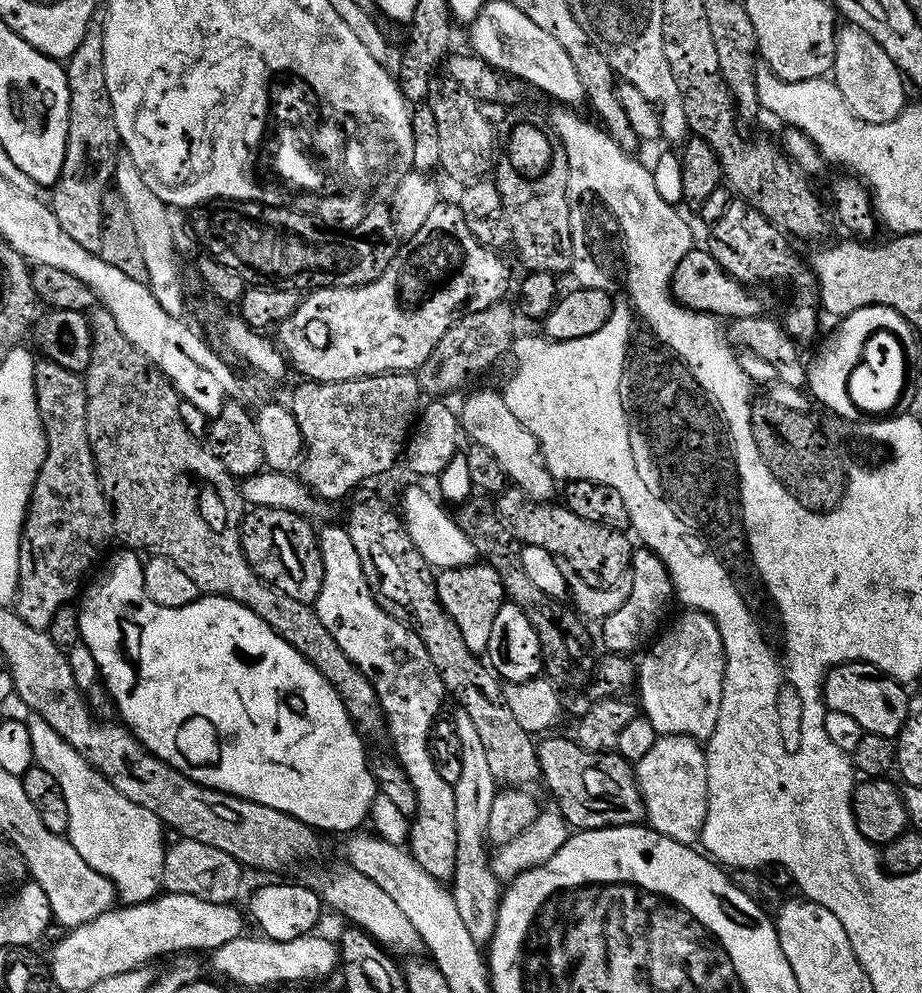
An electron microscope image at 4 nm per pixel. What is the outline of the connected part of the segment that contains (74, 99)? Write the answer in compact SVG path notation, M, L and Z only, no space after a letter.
M107 7L94 10L90 22L86 26L86 34L82 34L82 42L78 42L78 50L70 54L66 61L68 89L70 90L70 106L68 107L68 129L66 130L66 154L62 158L62 170L56 183L51 185L52 200L50 207L58 226L66 230L74 242L89 250L99 249L102 234L102 198L113 183L112 175L116 169L116 157L122 151L118 126L114 122L114 106L110 102L110 94L106 90L106 66L102 54L102 38L106 22Z

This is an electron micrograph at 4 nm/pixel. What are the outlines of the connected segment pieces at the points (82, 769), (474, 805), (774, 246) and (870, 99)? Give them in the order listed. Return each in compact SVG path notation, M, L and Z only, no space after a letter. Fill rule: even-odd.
M33 715L31 719L27 721L27 725L32 759L35 767L54 774L58 786L62 786L62 794L66 798L66 810L68 811L66 835L74 846L74 850L78 850L78 854L82 854L82 858L91 868L112 883L119 899L125 905L151 900L162 888L162 866L166 851L165 825L160 823L157 816L150 814L150 810L146 810L146 806L138 806L134 802L130 802L130 798L123 796L101 772L97 772L91 764L87 764L82 758L82 754L78 754L78 750L74 750L74 746L67 744L43 718Z
M457 709L452 719L458 730L458 742L461 743L461 773L458 782L453 785L455 833L458 834L458 846L455 847L455 874L452 879L452 893L455 905L470 938L479 946L487 945L497 922L497 910L502 895L501 883L492 871L490 850L486 839L488 819L492 802L498 791L498 781L493 778L487 765L486 750L482 738L475 729L474 722L464 709Z
M736 198L731 201L719 221L711 225L712 245L710 251L715 258L719 271L727 272L745 286L760 284L769 280L776 284L785 280L796 287L796 293L788 304L788 309L782 315L784 329L792 335L793 340L803 342L812 340L820 328L821 309L818 307L818 296L814 291L814 277L809 265L804 264L796 257L796 252L791 248L789 237L775 224L771 224L762 213Z
M844 26L837 31L836 57L832 63L831 75L853 114L866 122L890 122L898 118L898 114L906 107L906 77L900 73L898 66L894 66L894 62L890 62L890 54L886 54L886 50L882 50L882 46L878 46L878 42L874 42L874 38L870 38L870 34L861 28Z

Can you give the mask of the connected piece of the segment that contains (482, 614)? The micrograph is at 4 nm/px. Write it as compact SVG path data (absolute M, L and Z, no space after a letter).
M483 562L461 564L458 568L442 568L436 572L436 589L446 614L450 614L454 622L458 622L458 630L462 630L466 646L470 646L470 650L474 653L487 653L490 626L500 607L506 603L504 587L498 574L494 574L491 566Z

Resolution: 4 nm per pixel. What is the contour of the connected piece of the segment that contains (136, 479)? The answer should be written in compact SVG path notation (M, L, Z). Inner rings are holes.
M96 306L93 312L87 313L87 318L88 325L92 327L92 349L86 370L82 373L86 390L86 434L90 438L90 450L94 454L100 485L105 498L108 499L108 505L112 508L112 530L115 539L117 541L120 539L119 543L123 547L131 548L137 553L170 558L170 562L174 562L174 566L178 566L178 570L183 570L194 581L194 586L198 586L201 593L210 596L228 596L234 602L246 606L246 610L254 610L254 614L258 614L258 618L262 618L262 622L266 622L266 626L270 626L283 640L290 642L290 646L294 646L294 650L298 650L298 654L302 654L302 658L309 660L328 679L330 686L334 686L338 698L342 698L342 702L346 706L346 714L351 718L352 725L356 727L357 734L368 742L380 739L383 741L388 735L388 723L384 721L384 711L378 702L378 694L374 694L374 686L370 686L366 674L362 674L362 670L358 670L358 666L354 666L354 662L350 662L350 658L346 658L346 654L342 654L342 649L338 647L338 642L334 642L330 630L326 630L326 626L322 626L322 618L318 618L315 607L311 604L296 602L289 595L282 594L276 588L264 583L248 565L240 545L240 523L246 513L246 501L240 494L237 477L231 476L226 470L226 466L222 466L222 462L218 462L218 458L214 458L212 451L196 436L188 432L187 426L183 424L182 417L178 412L181 398L177 394L175 386L132 345L130 338L126 338L126 334L122 334L122 330L118 330L118 322L114 322L114 318L105 308Z

